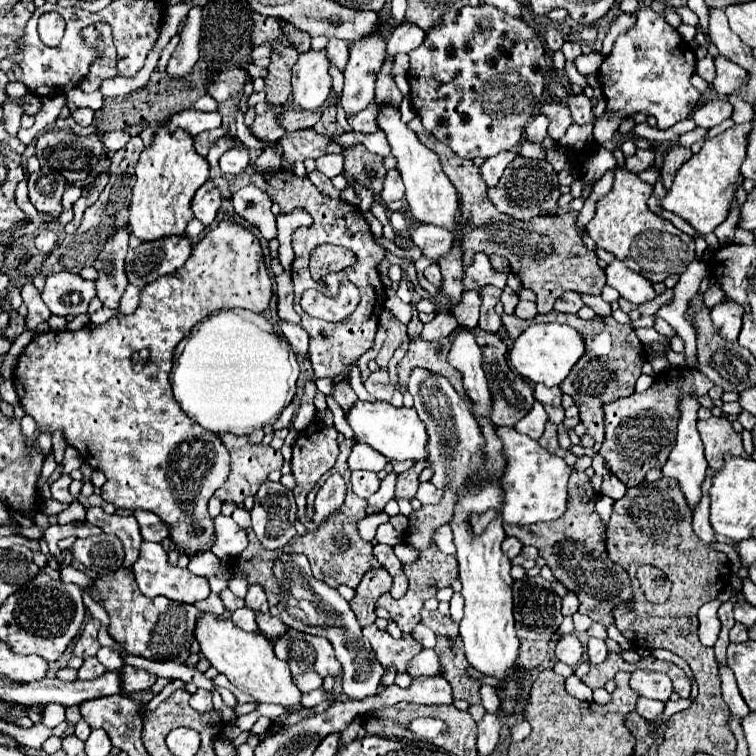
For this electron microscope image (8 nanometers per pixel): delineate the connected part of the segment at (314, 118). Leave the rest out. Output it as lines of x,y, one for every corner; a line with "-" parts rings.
285,109
279,115
279,123
283,123
285,133
293,133
297,129
309,129
319,121
319,113
313,111
301,111
301,109

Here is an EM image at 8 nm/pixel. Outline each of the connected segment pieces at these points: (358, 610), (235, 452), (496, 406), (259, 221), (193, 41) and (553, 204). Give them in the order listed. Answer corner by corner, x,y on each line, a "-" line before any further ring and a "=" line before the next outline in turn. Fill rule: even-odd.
379,567
373,571
367,571
361,579
361,583
355,587
355,597
349,601
351,609
357,615
357,621
361,627
367,627
375,621
375,601
381,593
391,589
391,575
=
221,433
219,437
225,443
225,447
229,449
231,455
231,475
225,481
225,485
215,491
215,497
219,497
221,501
243,505
245,497
255,495
257,489
261,487
261,483
267,481
267,477
269,477
271,471
283,467
285,459
283,459
281,451
273,449
271,445
267,445
267,447
265,445
251,445
249,437
235,437
235,435
227,435
227,433
=
473,327
473,329
467,329
475,335
475,341
479,343
481,351
483,351
483,371
489,379
489,387
491,387
491,421
493,425
509,425
513,427
519,419
523,419
533,403
535,403
535,397
533,397
533,387
519,375
515,375
515,371
511,371
509,363
507,363
507,345
499,339
499,335
495,333
489,333
489,331
483,331
481,327
=
247,185
233,193
233,209
237,215
241,215
245,221
259,227
263,239
271,241
277,235
275,227
275,215
271,213
271,199
267,199
267,193
257,189
255,185
=
199,5
187,13
187,17
183,21
183,29
179,33
181,41
167,63
169,77
185,77
191,71
191,67
195,65
195,61
199,59
201,13
203,13
203,7
199,7
=
517,155
513,163
507,165
503,177
499,179
495,189
489,189
489,201
503,213
527,221
533,217
541,215
555,215
559,211
557,199
561,197
559,193
559,181
557,181
557,171
545,161
545,159
527,159

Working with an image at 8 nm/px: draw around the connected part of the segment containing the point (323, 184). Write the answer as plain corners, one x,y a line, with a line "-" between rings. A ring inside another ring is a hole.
313,171
313,173
309,175
309,179
311,179
311,183
313,183
313,185
323,193
323,195
339,197
339,189
335,189
335,187
331,185
331,179
325,177
321,171

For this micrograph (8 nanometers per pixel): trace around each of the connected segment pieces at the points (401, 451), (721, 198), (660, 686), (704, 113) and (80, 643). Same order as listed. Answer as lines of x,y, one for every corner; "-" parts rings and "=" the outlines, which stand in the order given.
355,401
355,405
345,413
345,421
353,429
353,439
357,443
365,443
373,447
375,451
383,453
387,459
395,461
417,461
425,459
425,445
427,445
427,433
425,433
425,423
419,419
415,409
407,407
395,407
387,401
=
751,123
733,125
705,141
701,151
681,165
673,179
673,187
661,203
667,211
673,211
689,221
699,235
711,233
729,215
729,207
737,193
737,179
741,177
741,163
747,157
747,135
751,133
751,127
=
635,671
635,673
631,673
629,685
637,695
649,697
649,699
659,699
659,701
669,701
669,695
673,693
671,679
663,673
=
721,97
721,99
713,99
713,101
707,101
703,103
695,113
693,113
693,121
703,127
703,129
711,129
719,123
723,123
725,119
729,119
733,113
733,107
731,103
=
89,619
87,625
83,627
81,635
77,637
75,641
75,647
73,647
73,655
77,657
89,657
89,655
95,655
99,651
99,641
97,641
97,631
99,631
101,623
97,619

